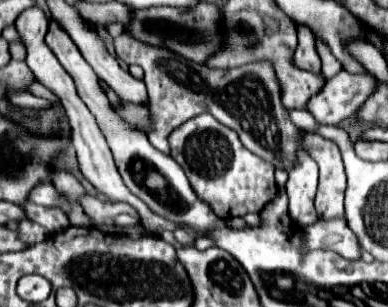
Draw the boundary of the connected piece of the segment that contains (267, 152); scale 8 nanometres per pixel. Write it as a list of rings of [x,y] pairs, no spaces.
[[[127,32],[115,38],[115,50],[125,64],[139,64],[145,70],[145,84],[151,100],[151,132],[147,136],[157,150],[169,154],[169,132],[193,116],[209,112],[221,124],[233,128],[243,140],[243,146],[263,160],[273,162],[277,168],[291,168],[291,162],[295,162],[299,128],[289,120],[287,108],[281,104],[279,80],[269,62],[263,60],[227,70],[207,68],[203,64],[191,64],[191,60],[167,52],[167,48],[139,44],[139,40],[131,40]]]

